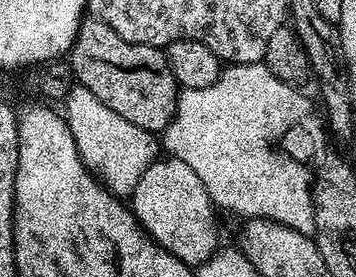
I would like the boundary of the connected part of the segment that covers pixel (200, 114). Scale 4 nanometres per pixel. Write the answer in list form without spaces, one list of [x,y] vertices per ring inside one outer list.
[[[265,62],[261,63],[235,63],[233,65],[223,66],[221,73],[208,85],[208,89],[182,89],[178,92],[178,108],[174,114],[174,120],[166,126],[166,130],[161,132],[160,139],[166,146],[165,154],[171,159],[184,161],[184,165],[190,166],[192,173],[204,181],[204,189],[208,189],[210,199],[215,208],[231,211],[234,215],[239,215],[242,221],[252,219],[267,219],[273,223],[279,223],[285,227],[296,229],[304,235],[310,235],[314,230],[314,188],[312,186],[312,171],[309,166],[301,159],[293,159],[291,155],[282,150],[282,139],[296,124],[303,122],[310,111],[310,103],[306,100],[306,95],[302,89],[296,89],[295,84],[280,81],[272,69],[268,69]]]

